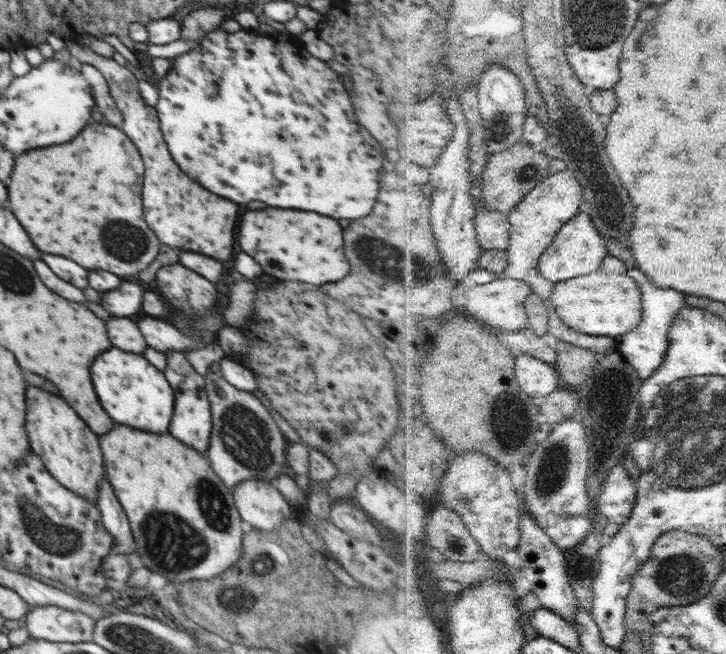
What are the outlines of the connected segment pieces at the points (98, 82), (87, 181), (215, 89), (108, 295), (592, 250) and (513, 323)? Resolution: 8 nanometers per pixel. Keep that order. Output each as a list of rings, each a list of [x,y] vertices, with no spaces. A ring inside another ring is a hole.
[[[82,64],[80,72],[82,72],[82,75],[91,84],[96,109],[98,107],[98,111],[108,119],[110,124],[122,126],[123,116],[120,109],[116,107],[114,100],[112,100],[112,96],[110,96],[107,80],[90,64]]]
[[[90,124],[74,140],[50,148],[30,149],[15,158],[10,178],[10,210],[46,254],[78,262],[84,268],[102,268],[118,276],[134,276],[156,258],[158,238],[148,230],[142,214],[144,162],[132,140],[114,126]]]
[[[215,29],[204,36],[192,52],[180,54],[172,59],[172,70],[168,71],[166,78],[161,77],[158,80],[158,84],[162,84],[160,86],[162,90],[160,90],[155,109],[164,140],[168,144],[168,150],[172,152],[172,158],[182,168],[182,172],[186,172],[190,178],[200,182],[206,190],[210,190],[218,196],[226,196],[228,200],[238,202],[238,204],[260,200],[260,202],[266,202],[268,206],[276,206],[276,208],[318,212],[324,216],[346,218],[346,220],[353,221],[368,216],[373,211],[379,196],[379,176],[386,168],[387,161],[383,146],[370,136],[370,132],[366,132],[358,124],[352,104],[350,104],[350,96],[346,92],[348,90],[346,82],[346,76],[338,75],[329,68],[327,62],[314,58],[302,43],[295,48],[293,45],[283,45],[278,42],[275,36],[260,35],[255,30],[243,29],[230,33]],[[162,80],[168,80],[170,82],[168,86],[172,86],[176,90],[176,94],[168,94]]]
[[[124,282],[118,290],[104,292],[100,306],[114,316],[120,316],[120,318],[130,316],[140,310],[143,294],[142,286],[138,286],[134,282]]]
[[[582,210],[575,216],[554,239],[553,246],[542,255],[541,274],[555,284],[580,276],[596,273],[608,258],[608,243],[601,229],[597,227],[593,216]]]
[[[494,279],[492,284],[476,285],[468,292],[466,308],[473,317],[484,322],[493,331],[518,332],[530,327],[527,300],[533,294],[532,286],[524,280]]]

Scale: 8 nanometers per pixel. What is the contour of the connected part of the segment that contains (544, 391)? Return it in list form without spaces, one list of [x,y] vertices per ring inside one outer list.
[[[533,354],[518,357],[518,380],[525,391],[542,402],[560,388],[558,369]]]

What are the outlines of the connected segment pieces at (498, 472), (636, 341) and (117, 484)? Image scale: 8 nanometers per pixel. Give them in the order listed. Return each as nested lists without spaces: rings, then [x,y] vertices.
[[[477,449],[453,454],[451,467],[443,478],[435,502],[451,507],[464,518],[466,525],[477,538],[483,552],[495,561],[503,561],[508,552],[521,548],[522,491],[516,489],[516,479],[497,460]]]
[[[629,268],[627,275],[636,278],[638,286],[643,290],[645,316],[643,323],[636,330],[631,334],[622,335],[618,340],[621,344],[621,353],[639,370],[645,381],[652,378],[665,363],[671,347],[670,331],[676,317],[680,315],[680,310],[688,306],[688,300],[678,290],[656,286],[654,281],[646,276],[646,272],[640,268]]]
[[[116,426],[112,428],[108,434],[100,435],[99,443],[103,454],[103,465],[105,466],[106,477],[113,486],[115,495],[118,497],[122,509],[126,512],[131,532],[134,540],[138,545],[138,556],[142,559],[144,566],[152,573],[162,575],[169,582],[175,585],[186,583],[186,581],[194,580],[213,580],[222,575],[233,564],[242,557],[243,554],[243,537],[246,533],[242,531],[242,522],[240,514],[236,509],[233,499],[233,488],[226,486],[214,469],[210,466],[209,460],[202,452],[198,452],[195,448],[184,444],[181,440],[174,438],[169,432],[164,434],[156,434],[155,432],[140,432],[128,426]]]

